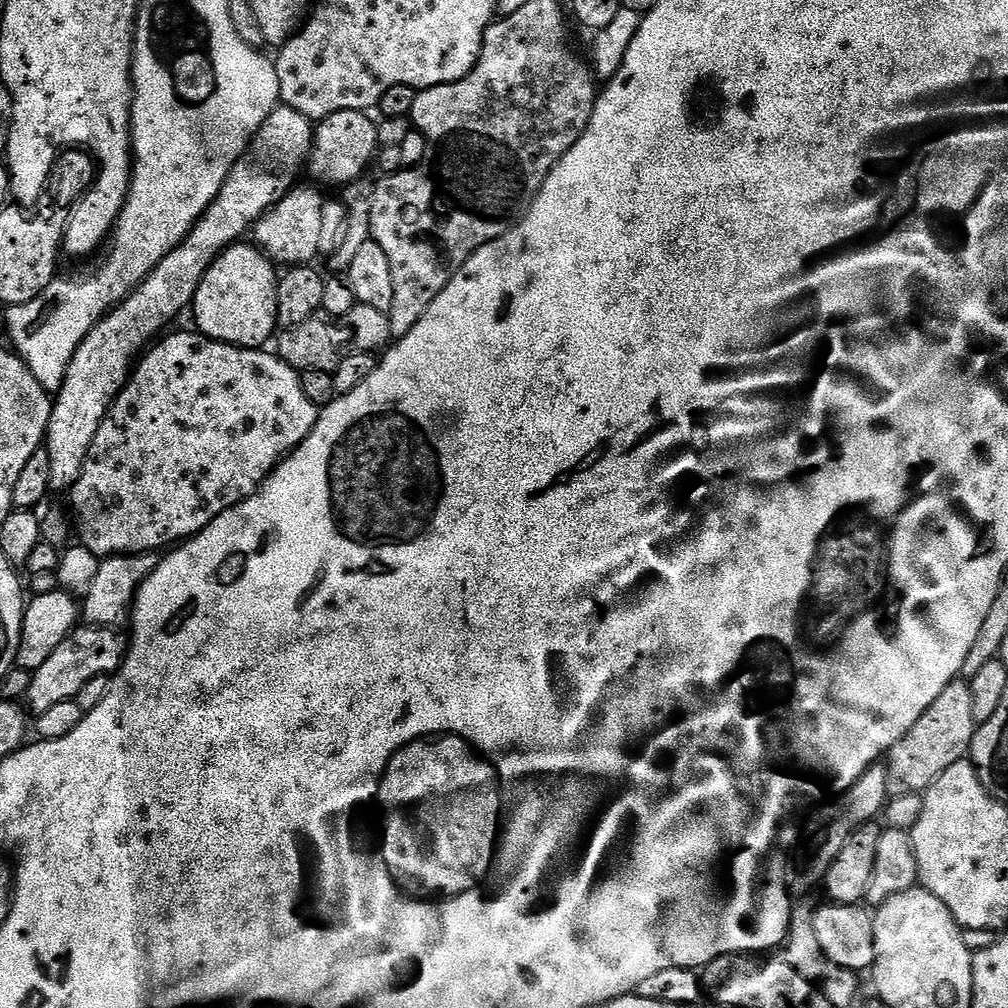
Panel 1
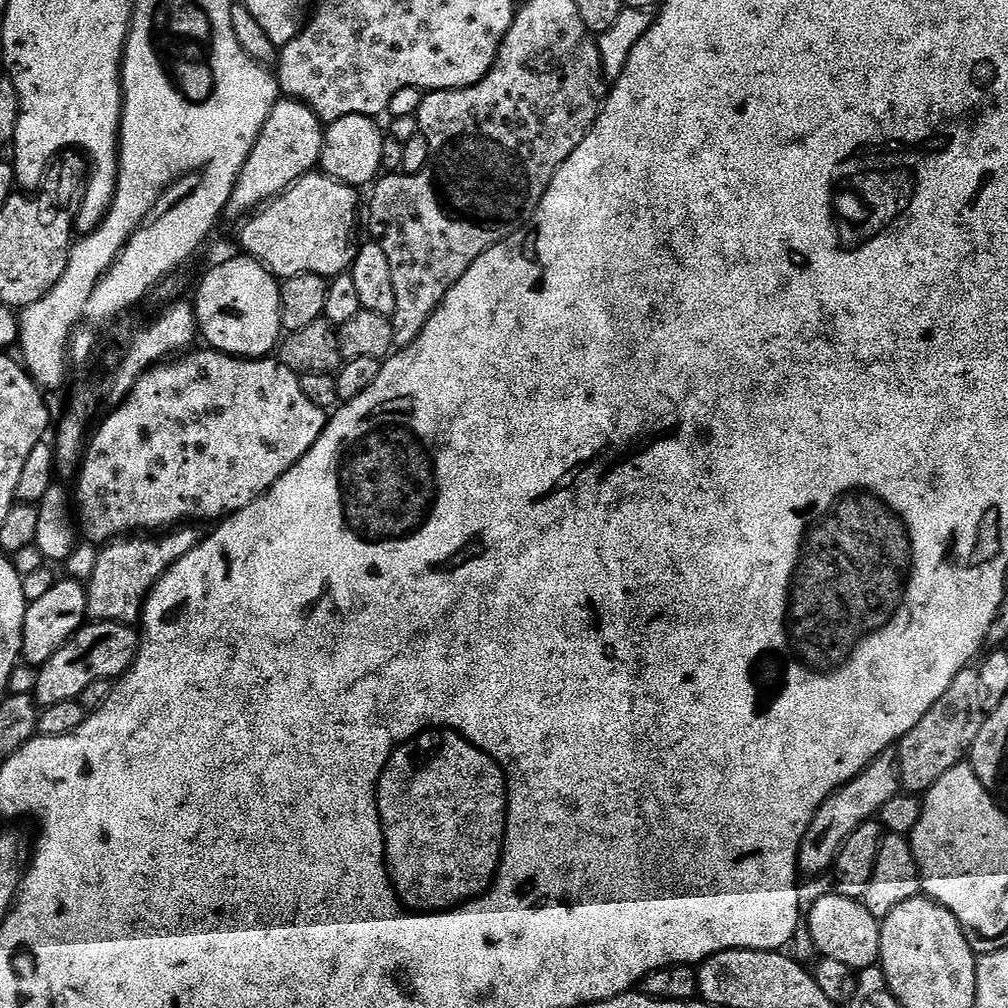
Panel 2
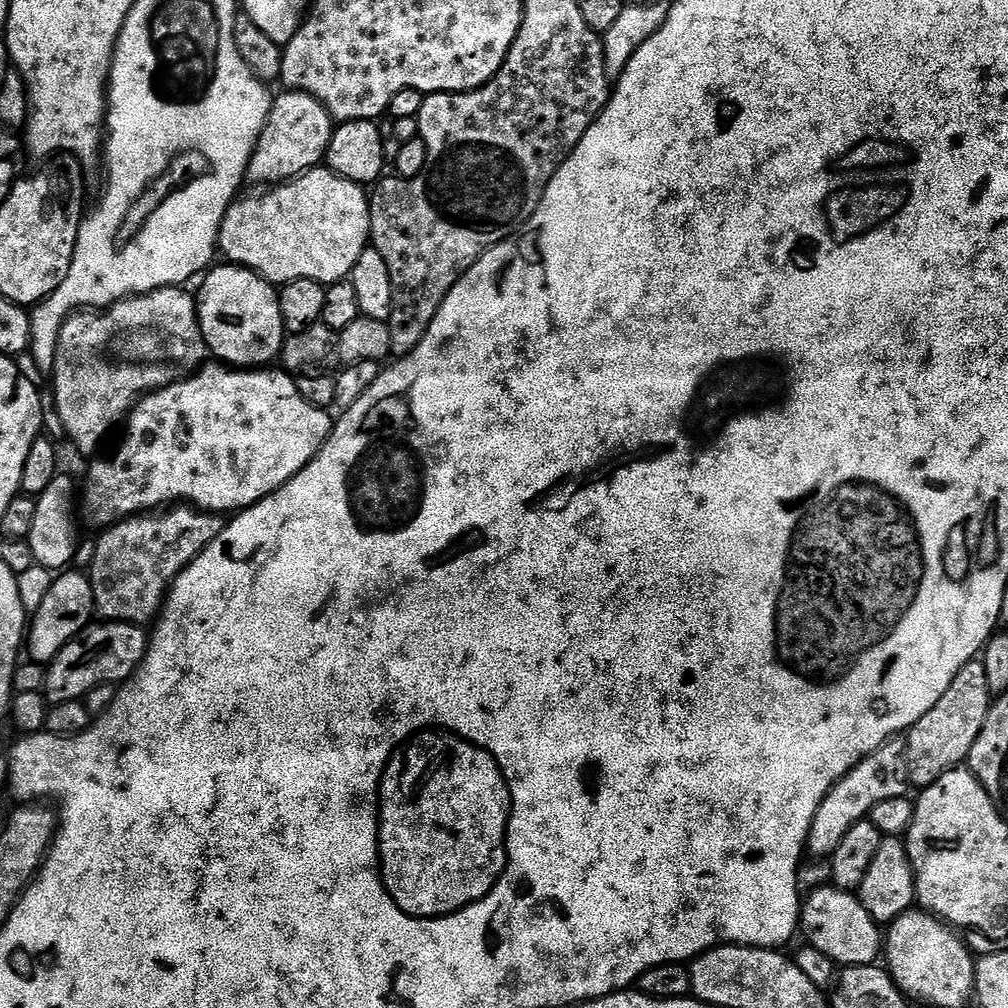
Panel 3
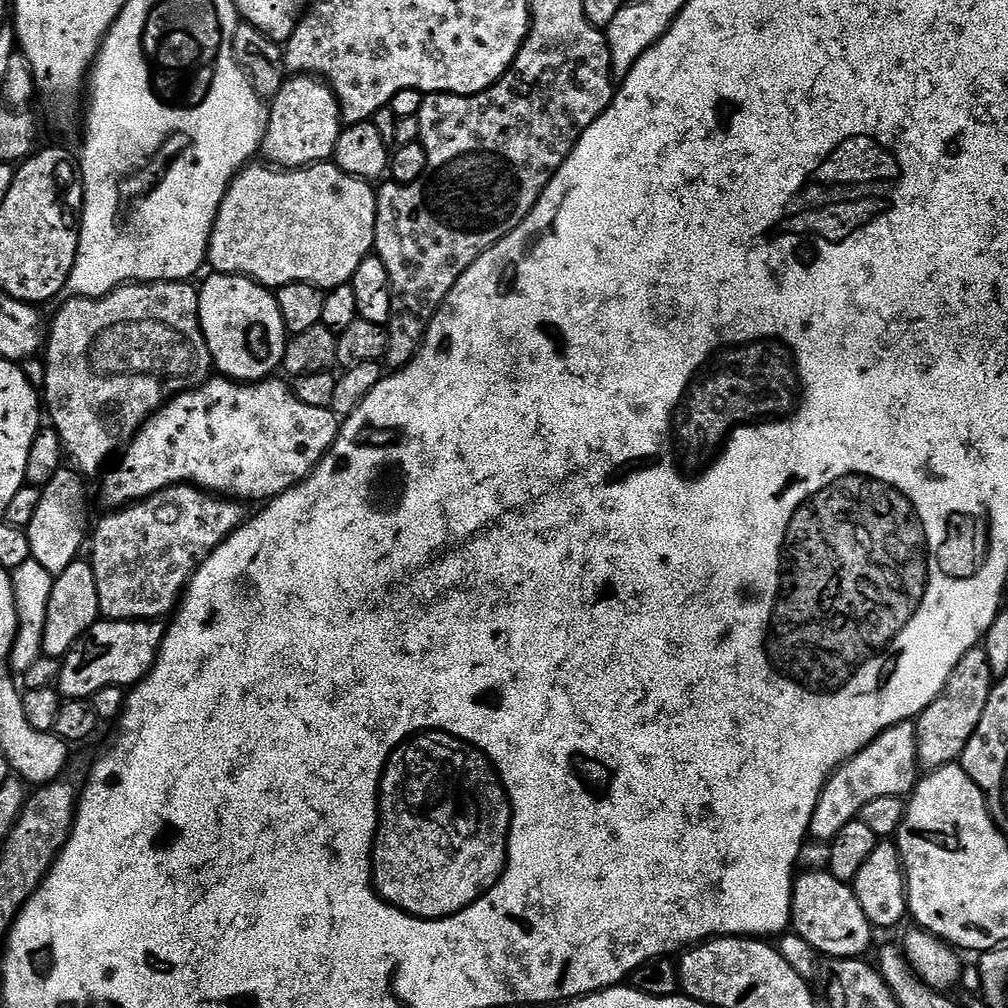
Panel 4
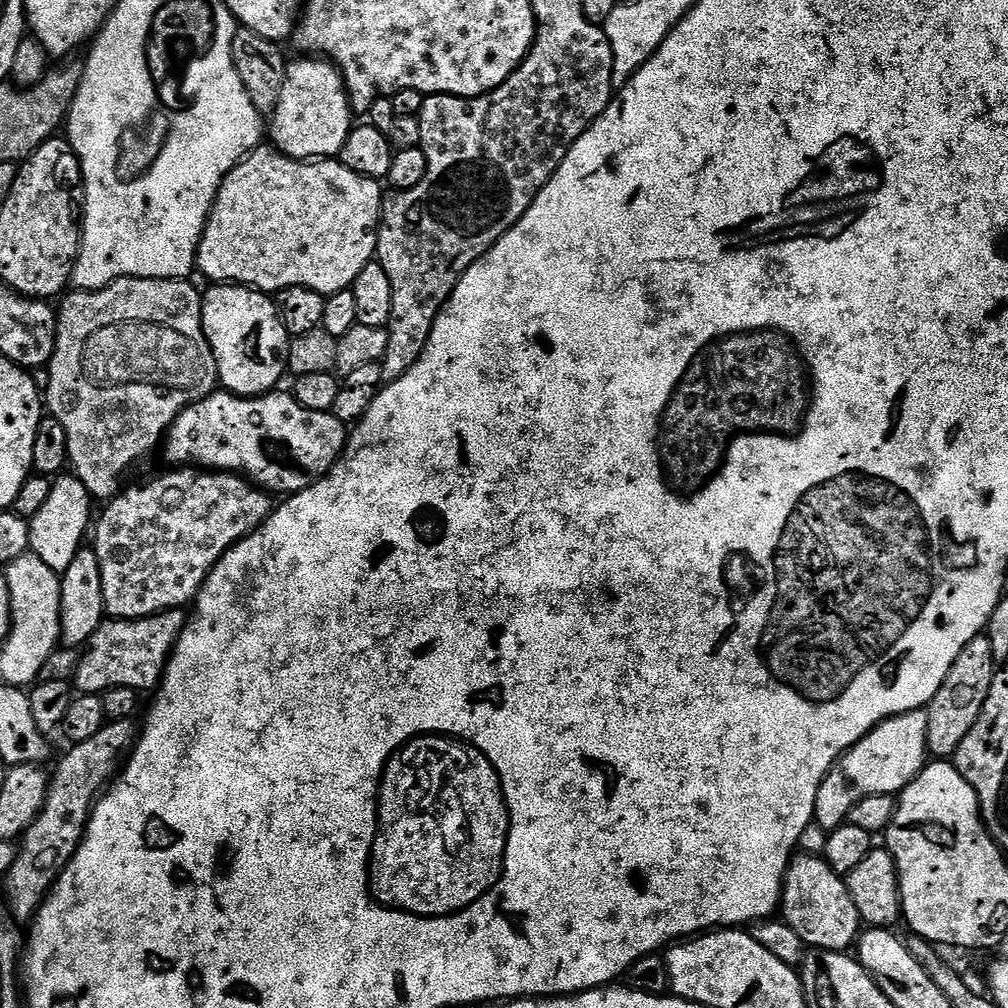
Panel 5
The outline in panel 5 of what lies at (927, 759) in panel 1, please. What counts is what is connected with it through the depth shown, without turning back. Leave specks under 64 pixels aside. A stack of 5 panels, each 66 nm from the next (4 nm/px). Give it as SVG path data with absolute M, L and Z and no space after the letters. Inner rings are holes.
M987 635L975 636L964 647L962 654L950 666L950 674L946 674L946 682L934 694L934 698L926 706L928 714L928 751L936 758L955 757L958 746L962 746L962 738L970 734L974 722L978 722L978 714L986 706L986 698L990 694L990 686L998 671L998 662L994 658L994 650L990 650Z

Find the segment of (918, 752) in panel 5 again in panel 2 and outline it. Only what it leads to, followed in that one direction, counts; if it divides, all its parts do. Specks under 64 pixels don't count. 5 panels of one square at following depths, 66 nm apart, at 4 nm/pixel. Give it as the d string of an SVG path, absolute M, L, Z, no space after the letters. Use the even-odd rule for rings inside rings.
M892 750L883 752L879 758L870 761L851 782L843 784L842 787L816 811L800 843L799 871L808 878L827 873L829 869L835 865L836 855L842 850L846 838L850 838L850 834L854 834L854 830L858 830L858 826L862 826L870 819L879 817L882 806L886 806L886 802L890 802L890 798L901 795L901 792L900 761L897 753Z

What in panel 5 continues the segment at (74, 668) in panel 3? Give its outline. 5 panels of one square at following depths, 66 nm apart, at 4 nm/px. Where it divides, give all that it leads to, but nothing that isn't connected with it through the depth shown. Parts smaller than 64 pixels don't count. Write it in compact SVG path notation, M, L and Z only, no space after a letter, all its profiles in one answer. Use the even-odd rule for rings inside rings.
M180 610L159 612L147 620L105 619L79 653L74 677L75 691L80 694L103 694L110 688L155 689L185 623L185 613Z

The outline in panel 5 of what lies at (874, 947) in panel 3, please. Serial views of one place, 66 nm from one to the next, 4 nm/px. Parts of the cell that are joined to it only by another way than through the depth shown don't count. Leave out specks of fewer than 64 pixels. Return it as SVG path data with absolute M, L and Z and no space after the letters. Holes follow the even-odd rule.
M793 855L784 875L782 916L812 950L844 952L857 943L862 931L858 906L850 898L845 877L839 876L819 855Z

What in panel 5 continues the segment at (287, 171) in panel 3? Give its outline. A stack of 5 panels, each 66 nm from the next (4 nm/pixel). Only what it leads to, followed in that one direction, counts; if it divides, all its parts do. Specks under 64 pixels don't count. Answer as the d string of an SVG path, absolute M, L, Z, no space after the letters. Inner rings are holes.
M300 58L287 69L280 103L271 114L272 140L277 152L292 160L339 157L354 127L354 109L335 63L324 58Z

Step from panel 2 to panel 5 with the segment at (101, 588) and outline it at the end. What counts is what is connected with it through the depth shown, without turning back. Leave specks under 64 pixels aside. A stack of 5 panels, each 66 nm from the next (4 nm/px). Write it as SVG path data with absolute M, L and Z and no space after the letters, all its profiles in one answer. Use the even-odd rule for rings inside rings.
M184 466L181 467L179 470L168 471L172 472L164 472L161 474L161 476L154 477L153 480L149 482L149 484L144 484L141 486L141 488L125 487L123 491L121 491L120 495L115 497L115 499L113 499L111 503L109 503L107 507L105 507L109 508L101 514L100 521L98 521L98 519L95 521L94 532L96 528L96 544L94 543L94 551L96 553L96 557L98 558L98 566L100 567L100 573L102 574L102 594L104 595L104 610L109 617L115 618L117 620L147 620L148 617L156 616L159 612L171 612L173 610L180 610L185 607L183 604L191 605L193 601L195 601L196 595L198 595L198 593L200 592L201 586L206 582L206 578L212 572L212 567L214 567L214 565L216 565L217 562L220 561L223 556L225 556L225 554L228 553L228 551L235 546L236 543L244 539L244 537L247 536L249 532L255 532L257 528L261 528L261 526L264 524L264 521L267 520L274 511L274 503L272 504L273 497L269 495L269 493L265 491L265 489L253 484L251 480L245 478L243 475L233 474L231 472L213 472L211 470L197 470L191 466Z

